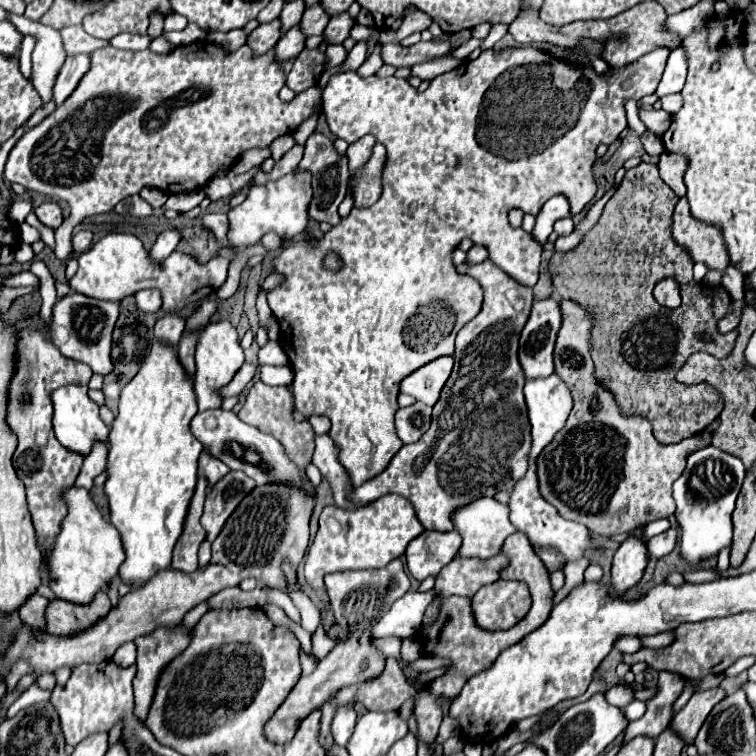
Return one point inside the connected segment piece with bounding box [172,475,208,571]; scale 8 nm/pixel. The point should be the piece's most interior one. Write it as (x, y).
(186, 551)

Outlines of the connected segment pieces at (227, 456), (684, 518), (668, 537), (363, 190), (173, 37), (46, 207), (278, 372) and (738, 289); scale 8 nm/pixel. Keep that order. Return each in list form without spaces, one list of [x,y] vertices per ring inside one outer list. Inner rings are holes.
[[[212,409],[212,411],[196,413],[190,423],[190,429],[198,441],[206,443],[206,449],[210,449],[212,455],[220,457],[230,469],[244,471],[248,477],[256,481],[256,485],[264,485],[272,481],[284,481],[284,483],[298,485],[302,481],[302,473],[290,463],[282,445],[272,435],[266,435],[258,431],[256,427],[240,421],[234,411]]]
[[[704,447],[688,457],[684,473],[674,481],[672,495],[676,501],[676,519],[680,523],[680,557],[698,565],[710,557],[716,557],[732,541],[732,511],[740,493],[746,469],[730,453],[716,447]]]
[[[668,529],[662,535],[656,535],[648,541],[648,545],[646,545],[648,547],[648,557],[660,559],[660,557],[668,555],[674,549],[674,545],[676,545],[676,531]]]
[[[382,143],[374,145],[374,153],[366,167],[358,173],[352,189],[354,189],[354,207],[364,209],[378,201],[382,185],[380,185],[380,171],[386,159],[386,149]]]
[[[189,23],[184,31],[166,32],[163,31],[162,36],[165,37],[174,46],[188,45],[196,41],[203,41],[207,32],[200,29],[196,24]]]
[[[42,203],[34,213],[38,215],[38,219],[44,225],[48,225],[52,229],[56,229],[62,223],[62,209],[58,207],[58,203]]]
[[[262,365],[260,367],[260,379],[266,385],[288,385],[288,383],[292,383],[292,369],[290,367]]]
[[[732,265],[726,269],[724,279],[722,279],[720,285],[730,291],[734,301],[742,301],[744,299],[744,275],[740,275],[740,271],[736,271]]]

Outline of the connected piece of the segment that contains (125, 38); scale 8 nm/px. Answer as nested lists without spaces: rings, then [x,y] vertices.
[[[120,33],[110,39],[109,45],[121,50],[141,51],[147,49],[151,43],[148,35],[136,35],[131,33]]]

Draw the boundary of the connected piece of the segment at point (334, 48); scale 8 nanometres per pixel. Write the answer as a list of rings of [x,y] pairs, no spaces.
[[[328,45],[326,49],[326,63],[324,63],[324,71],[330,71],[334,67],[338,67],[344,59],[346,59],[346,51],[342,45]]]

